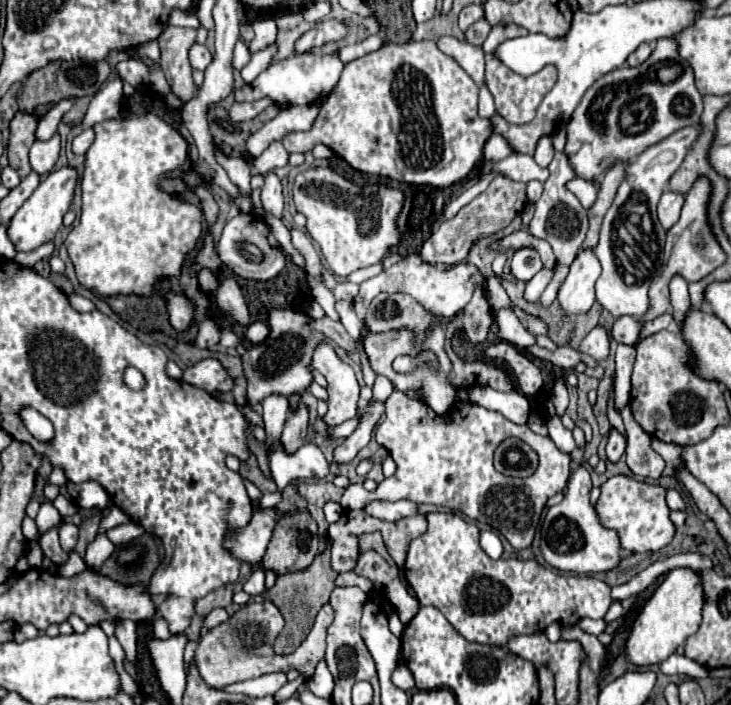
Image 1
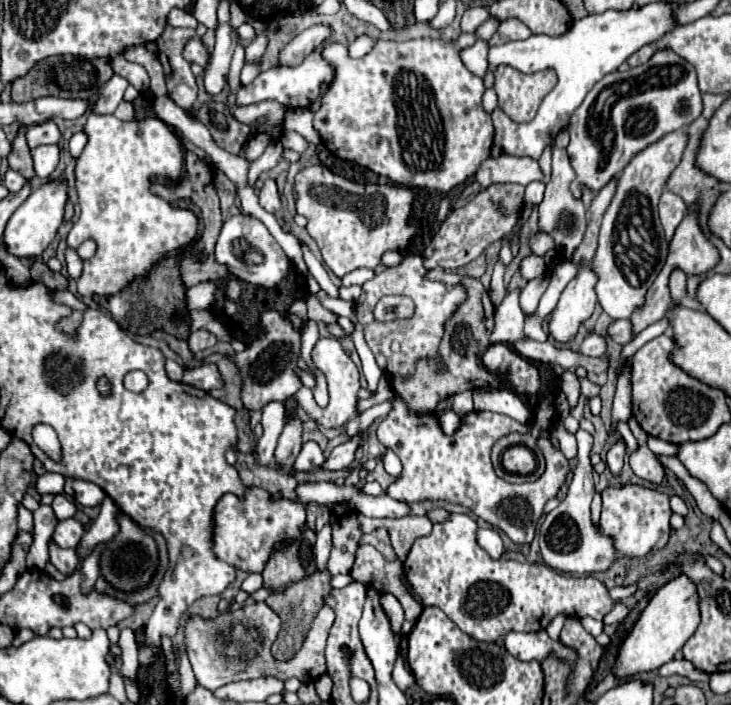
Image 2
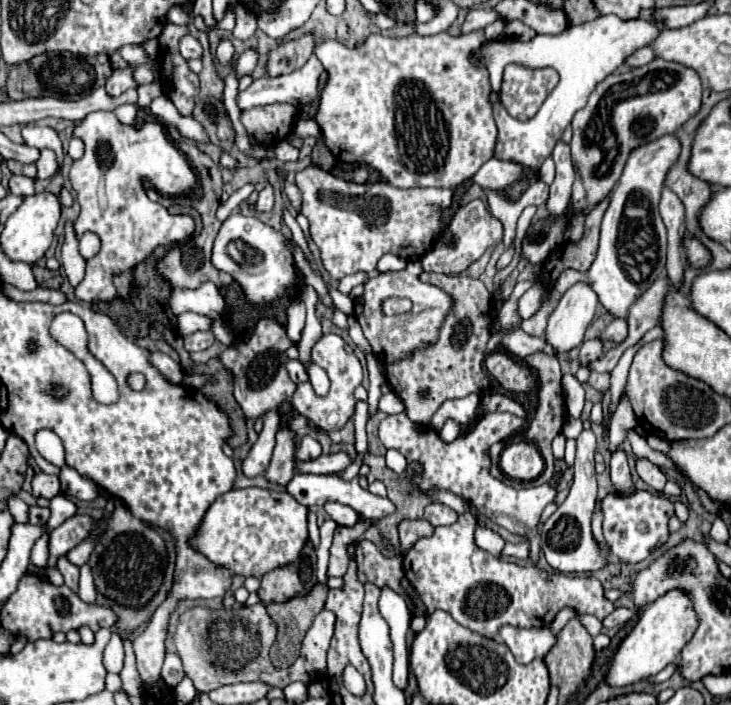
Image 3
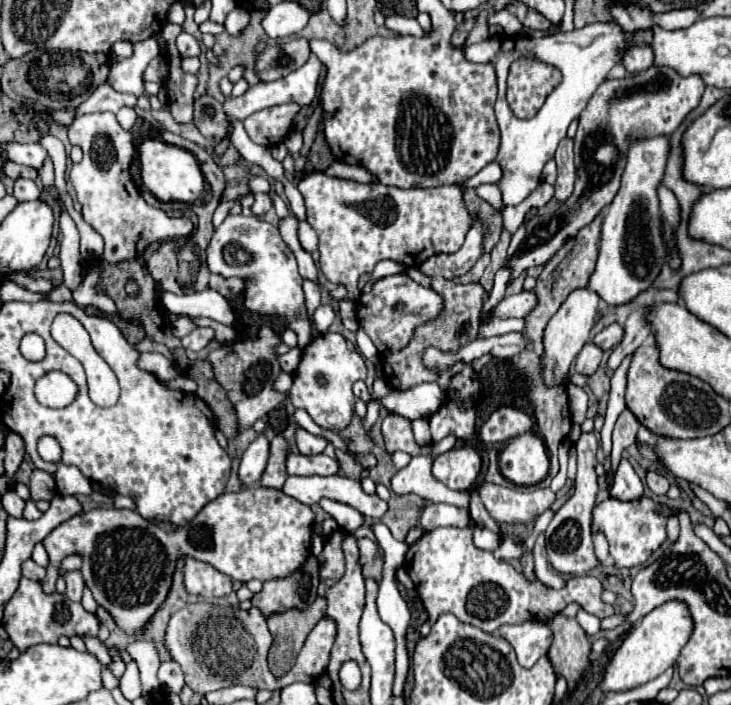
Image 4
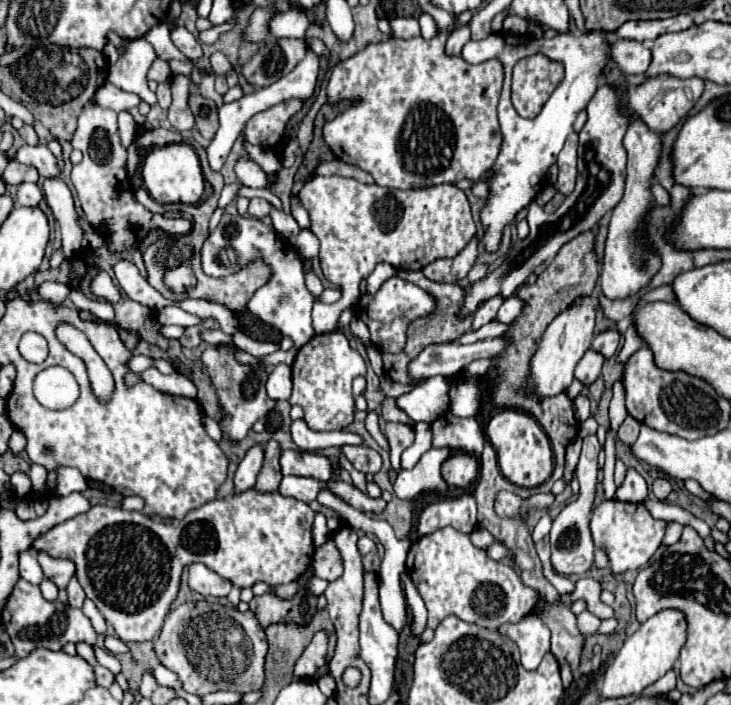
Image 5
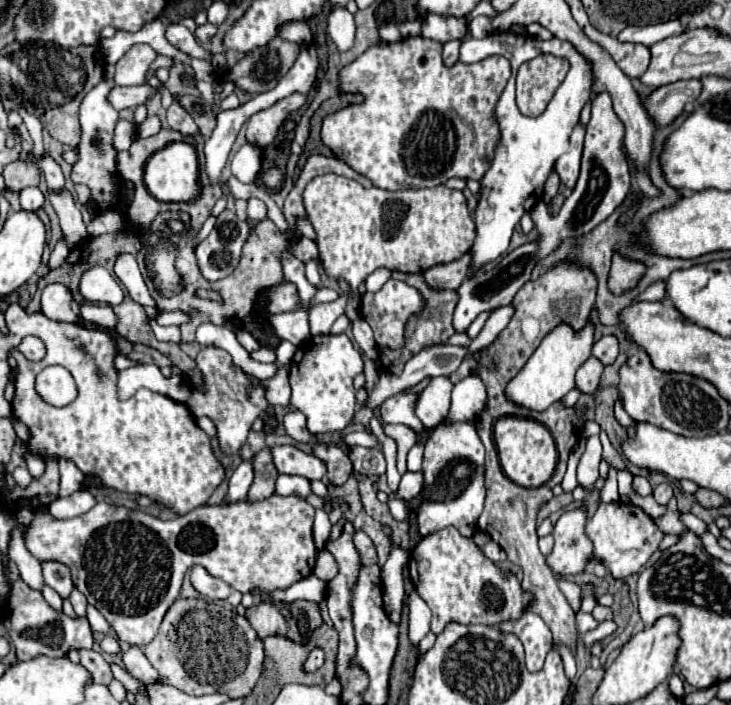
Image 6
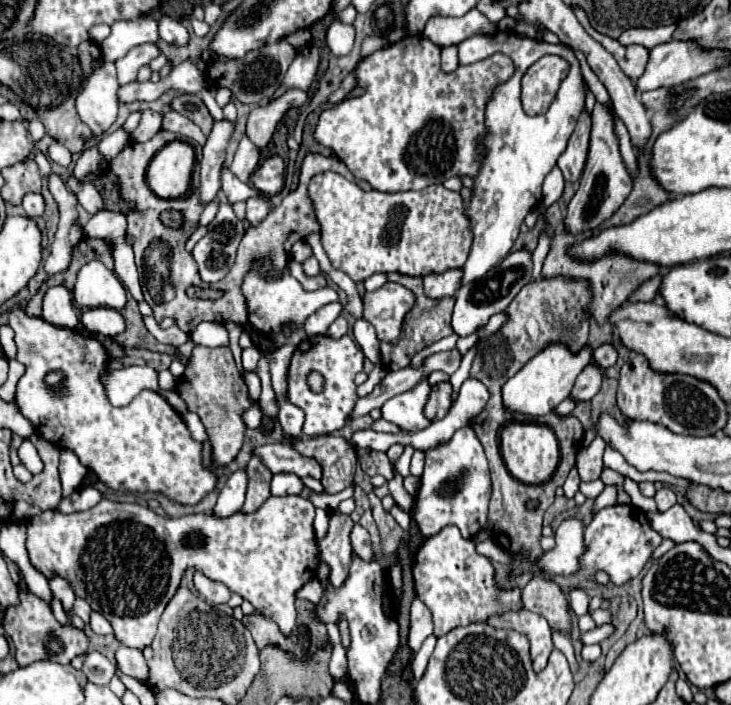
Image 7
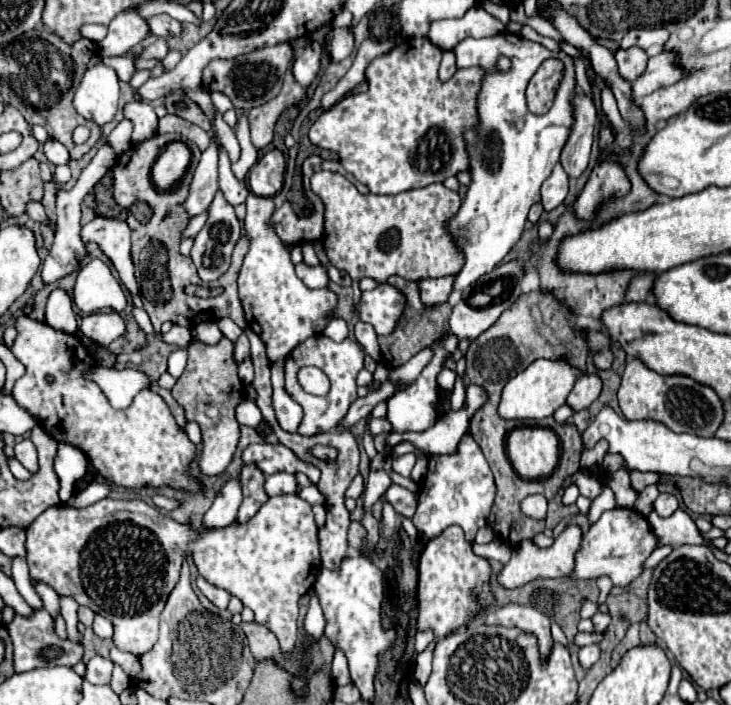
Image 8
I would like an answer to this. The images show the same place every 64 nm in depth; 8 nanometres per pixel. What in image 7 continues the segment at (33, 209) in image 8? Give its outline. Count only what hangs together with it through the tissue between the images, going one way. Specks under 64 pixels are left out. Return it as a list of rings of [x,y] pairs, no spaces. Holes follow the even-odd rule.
[[[28,192],[24,198],[22,198],[22,208],[24,212],[34,218],[34,216],[42,216],[44,212],[44,198],[40,192]]]

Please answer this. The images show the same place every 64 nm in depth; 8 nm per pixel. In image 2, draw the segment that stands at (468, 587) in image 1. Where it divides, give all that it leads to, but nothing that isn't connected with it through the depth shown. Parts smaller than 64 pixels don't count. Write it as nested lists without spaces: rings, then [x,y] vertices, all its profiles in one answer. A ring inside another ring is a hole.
[[[450,514],[428,536],[414,540],[404,574],[424,606],[438,606],[464,634],[480,642],[498,642],[508,632],[544,630],[558,614],[602,620],[614,606],[608,588],[594,576],[566,576],[546,564],[494,560],[476,542],[476,522],[468,514]]]

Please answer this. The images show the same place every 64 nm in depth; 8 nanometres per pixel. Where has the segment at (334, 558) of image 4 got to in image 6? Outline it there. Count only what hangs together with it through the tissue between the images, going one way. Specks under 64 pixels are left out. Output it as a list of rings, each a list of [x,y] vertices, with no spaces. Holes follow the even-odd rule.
[[[326,548],[318,550],[316,566],[314,566],[314,570],[312,570],[312,572],[314,572],[320,580],[324,580],[324,582],[330,582],[330,580],[338,574],[338,564],[336,564],[334,556],[332,556]]]

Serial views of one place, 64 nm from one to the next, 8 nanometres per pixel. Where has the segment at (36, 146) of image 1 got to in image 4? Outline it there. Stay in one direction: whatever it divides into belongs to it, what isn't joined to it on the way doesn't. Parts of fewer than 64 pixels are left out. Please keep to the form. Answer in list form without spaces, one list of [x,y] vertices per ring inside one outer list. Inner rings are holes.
[[[50,156],[46,158],[46,162],[42,164],[42,168],[38,172],[40,172],[40,180],[42,180],[44,188],[54,188],[54,164],[52,164]]]

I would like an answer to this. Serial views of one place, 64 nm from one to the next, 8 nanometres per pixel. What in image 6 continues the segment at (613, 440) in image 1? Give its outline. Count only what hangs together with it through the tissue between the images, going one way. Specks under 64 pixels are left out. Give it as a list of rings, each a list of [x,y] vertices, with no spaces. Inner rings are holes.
[[[634,476],[632,480],[632,490],[640,496],[648,496],[652,494],[652,488],[650,488],[650,482],[644,478],[644,476]]]

